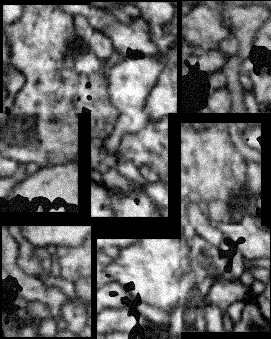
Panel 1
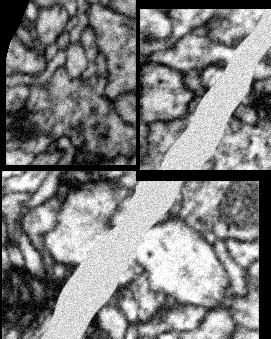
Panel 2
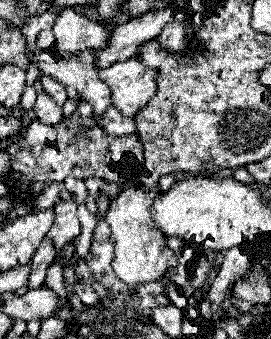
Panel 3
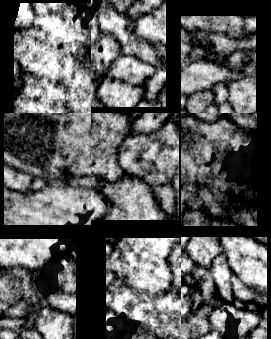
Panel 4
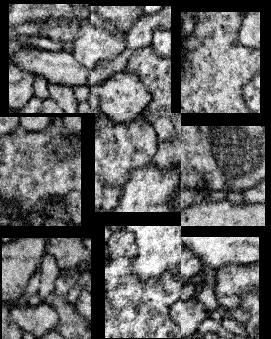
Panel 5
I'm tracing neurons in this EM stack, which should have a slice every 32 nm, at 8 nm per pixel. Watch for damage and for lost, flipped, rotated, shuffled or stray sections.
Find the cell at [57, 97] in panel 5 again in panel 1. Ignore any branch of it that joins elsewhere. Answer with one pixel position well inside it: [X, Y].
[216, 80]

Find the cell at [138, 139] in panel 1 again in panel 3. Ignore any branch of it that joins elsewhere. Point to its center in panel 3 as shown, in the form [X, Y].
[79, 147]

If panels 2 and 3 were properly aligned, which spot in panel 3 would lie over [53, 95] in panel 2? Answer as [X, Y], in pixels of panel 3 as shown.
[37, 146]

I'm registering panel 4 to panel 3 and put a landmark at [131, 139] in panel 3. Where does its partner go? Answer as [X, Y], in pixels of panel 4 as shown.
[134, 140]

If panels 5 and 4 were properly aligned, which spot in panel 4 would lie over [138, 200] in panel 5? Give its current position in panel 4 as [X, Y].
[137, 203]

